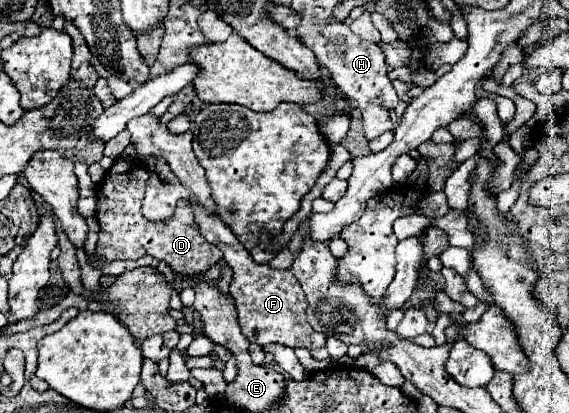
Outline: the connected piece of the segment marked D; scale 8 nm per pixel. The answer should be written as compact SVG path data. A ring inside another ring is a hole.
M116 160L112 168L106 172L106 180L98 184L98 224L100 238L96 244L96 256L110 260L138 260L144 254L154 256L156 260L164 260L174 272L180 274L200 274L206 272L214 262L222 258L220 248L206 242L194 222L192 206L180 200L174 216L166 222L148 222L142 212L144 188L150 178L150 172L140 166L140 160Z

